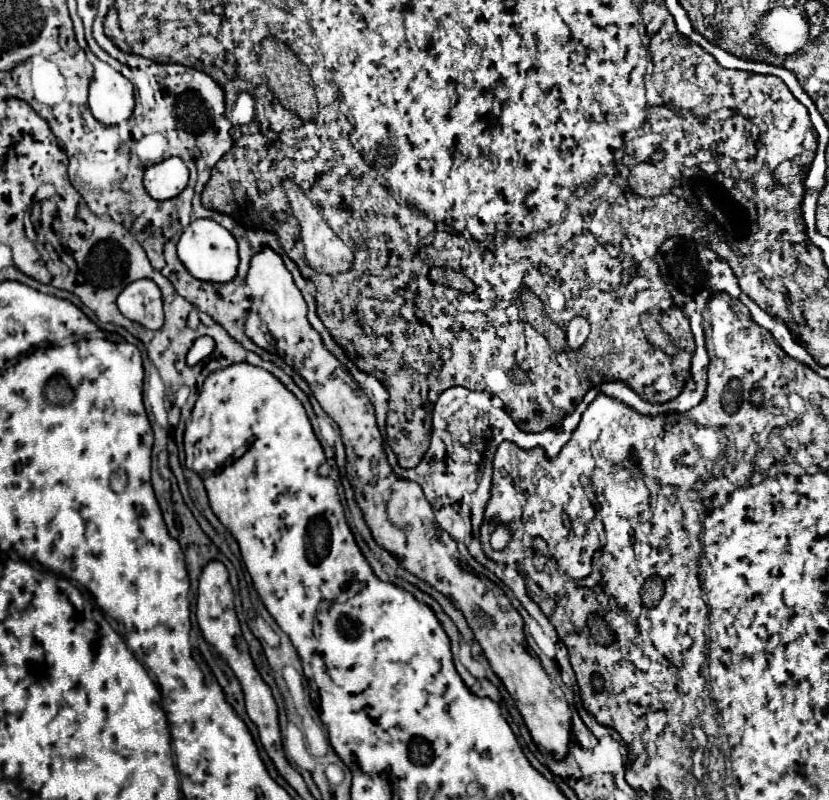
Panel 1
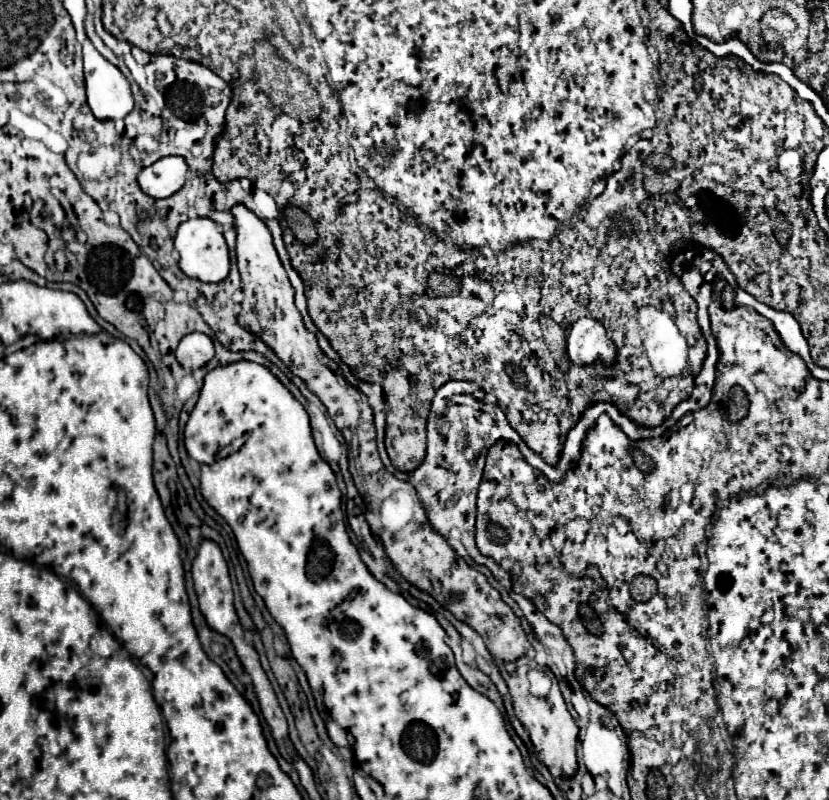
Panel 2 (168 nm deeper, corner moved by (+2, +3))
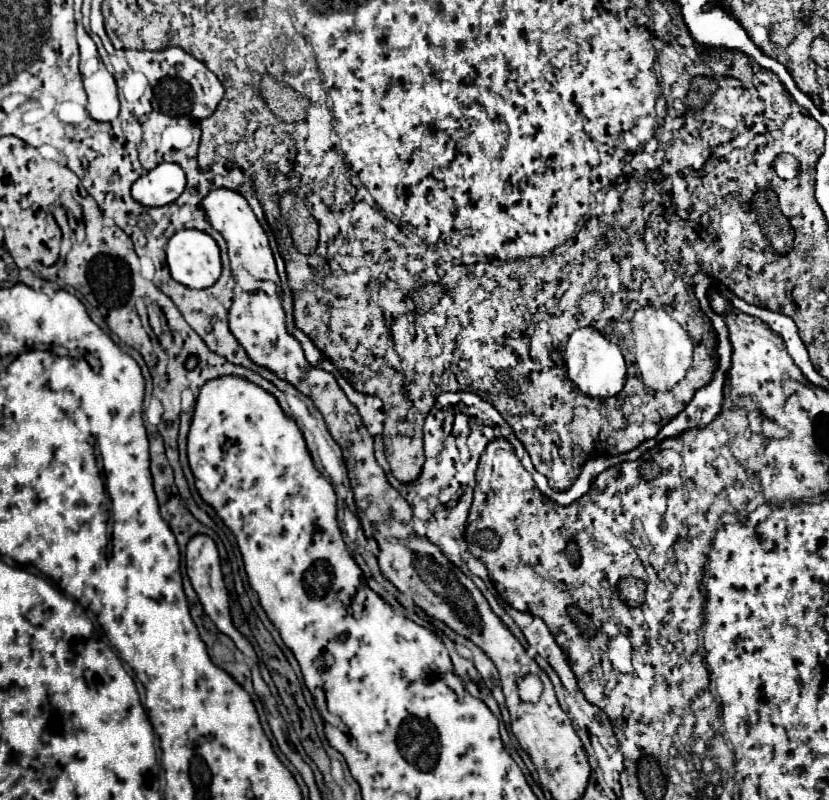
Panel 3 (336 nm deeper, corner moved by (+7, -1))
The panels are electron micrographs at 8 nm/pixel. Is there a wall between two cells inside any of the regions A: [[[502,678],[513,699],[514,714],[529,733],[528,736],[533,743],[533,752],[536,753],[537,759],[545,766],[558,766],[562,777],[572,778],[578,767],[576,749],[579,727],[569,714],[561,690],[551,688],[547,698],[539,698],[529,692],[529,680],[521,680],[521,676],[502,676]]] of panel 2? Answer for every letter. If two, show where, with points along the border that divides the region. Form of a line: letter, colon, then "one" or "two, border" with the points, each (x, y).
A: one

